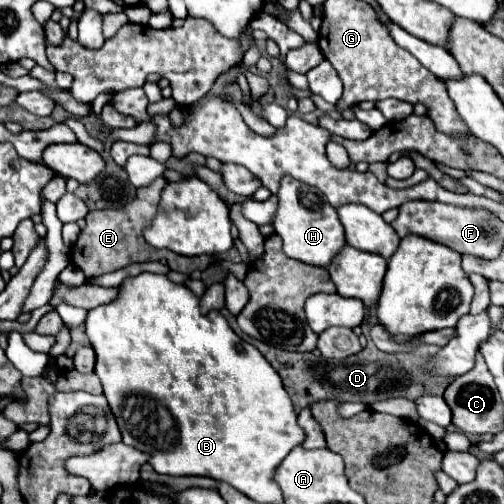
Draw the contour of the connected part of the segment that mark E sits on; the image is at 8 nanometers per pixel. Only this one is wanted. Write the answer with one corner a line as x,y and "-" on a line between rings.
157,178
149,186
137,188
137,196
129,204
125,204
125,208
95,210
95,212
87,214
87,218
85,218
87,224
81,230
77,242
69,250
71,262
85,272
87,280
101,276
101,274
107,274
107,272
113,272
113,270
119,270
119,268
125,268
127,264
133,264
133,262
153,262
153,260
157,260
157,262
165,262
171,270
177,270
181,274
193,272
193,268
205,270
215,262
215,258
209,256
209,254
187,258
187,256
179,256
179,254
169,252
169,250
155,250
155,248
145,244
143,228
147,228
151,218
157,214
157,204
159,204
159,198
161,198
165,184
167,184
165,178

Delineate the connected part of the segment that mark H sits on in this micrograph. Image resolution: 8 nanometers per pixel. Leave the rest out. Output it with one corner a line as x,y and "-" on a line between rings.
291,176
281,178
281,186
277,192
277,212
273,216
275,234
283,240
283,252
299,262
307,262
313,266
327,266
329,260
345,246
343,224
337,216
337,210
325,200
317,188
303,184

